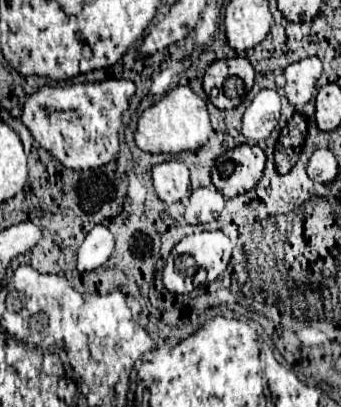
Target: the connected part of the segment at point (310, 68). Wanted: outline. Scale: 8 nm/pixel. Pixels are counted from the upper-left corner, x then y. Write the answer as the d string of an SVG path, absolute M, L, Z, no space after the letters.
M305 57L297 63L291 63L285 69L285 85L283 85L287 101L295 107L303 107L311 99L319 75L321 61L317 57Z

